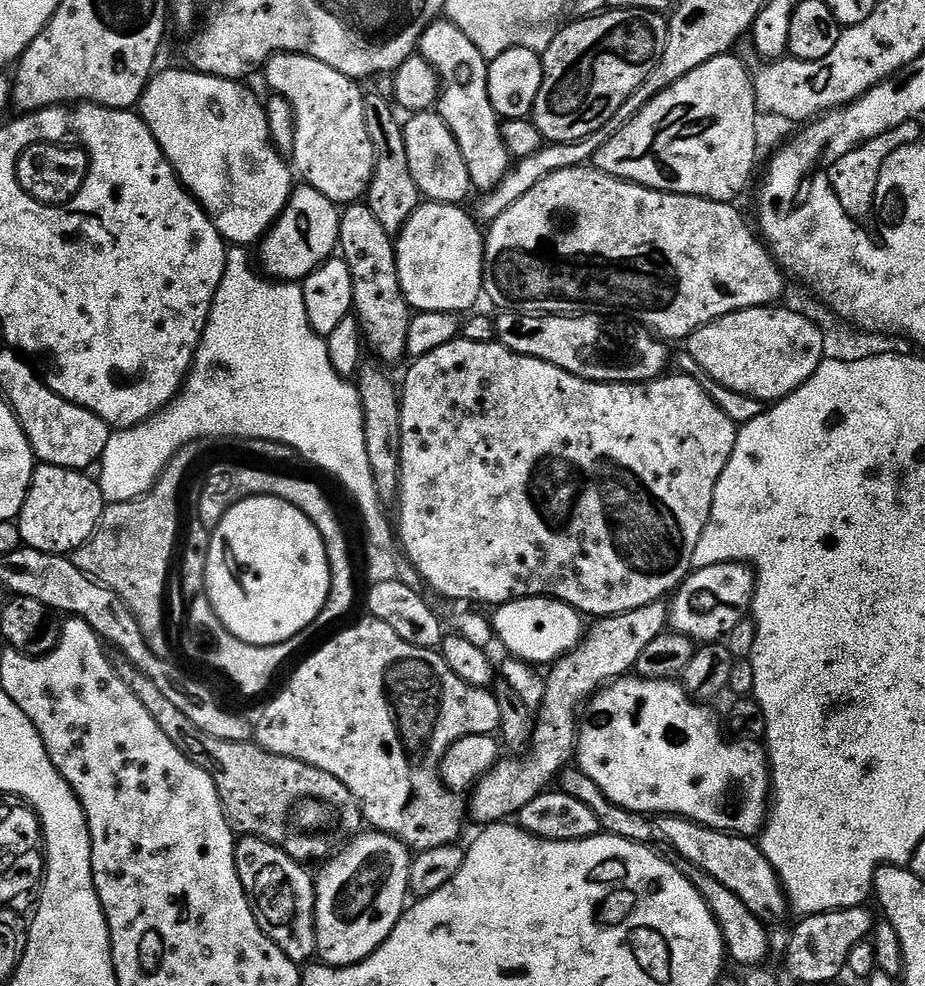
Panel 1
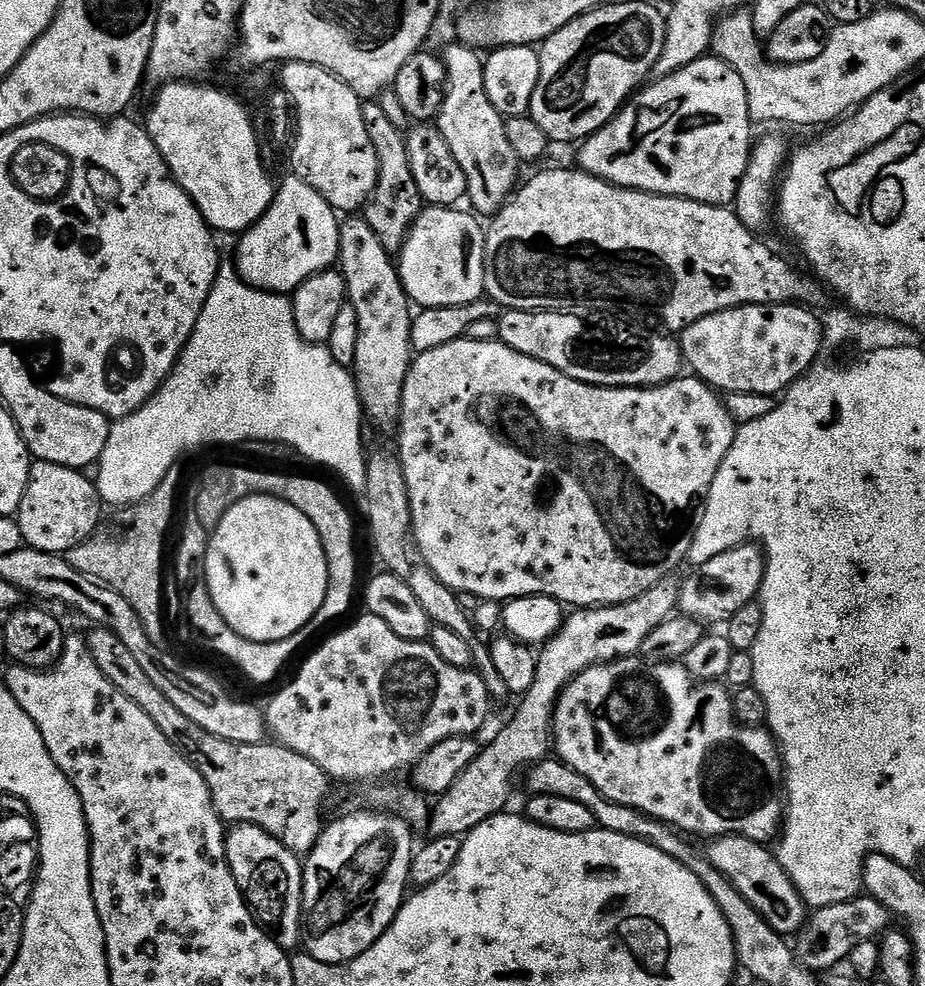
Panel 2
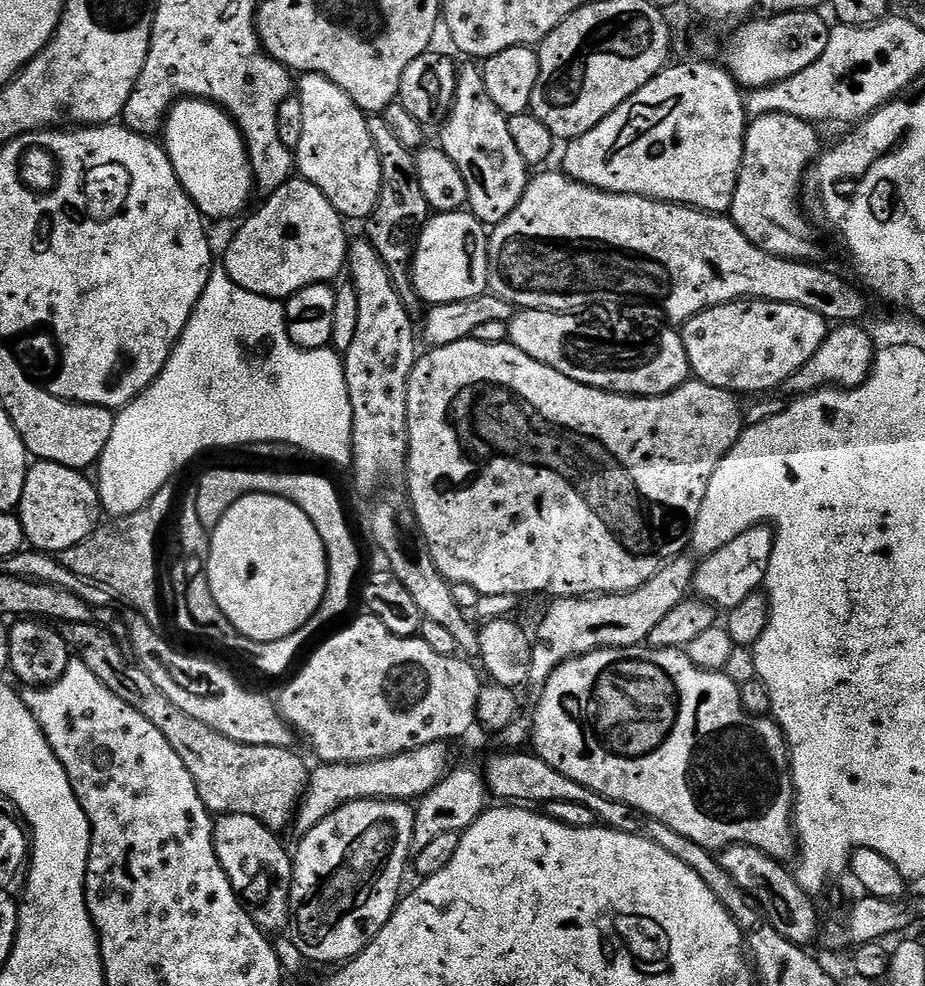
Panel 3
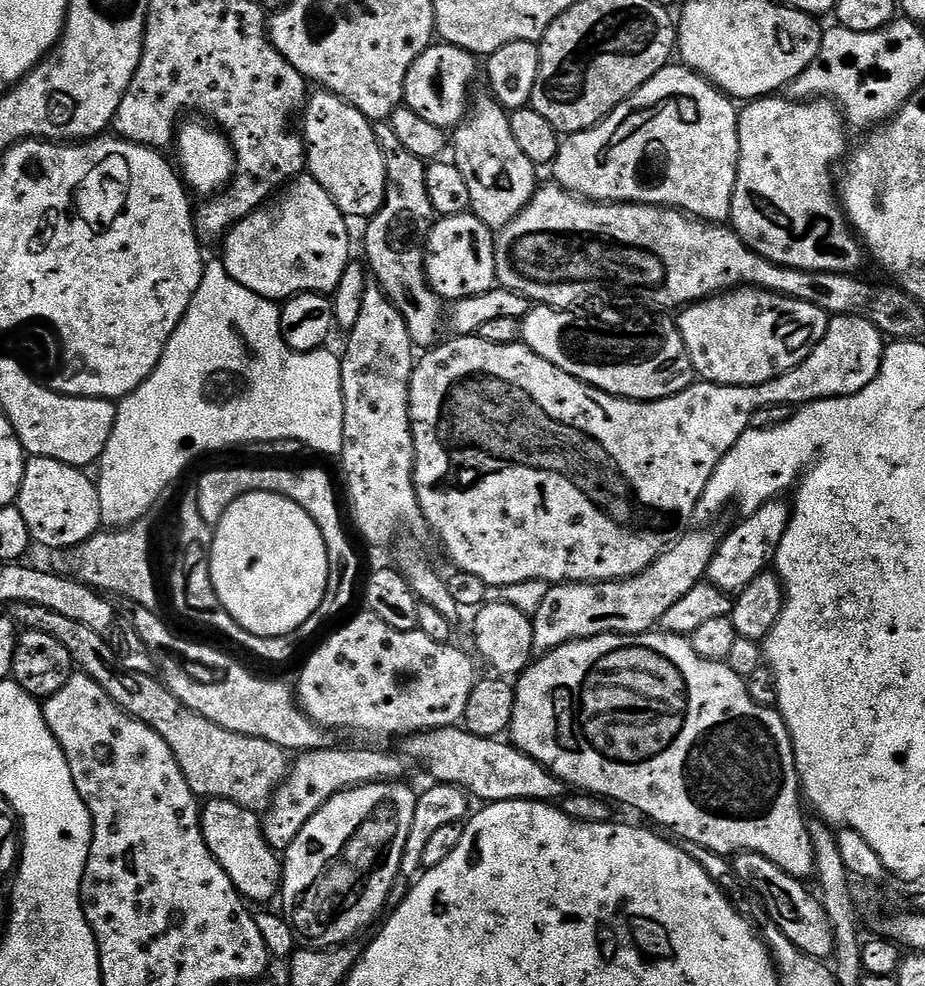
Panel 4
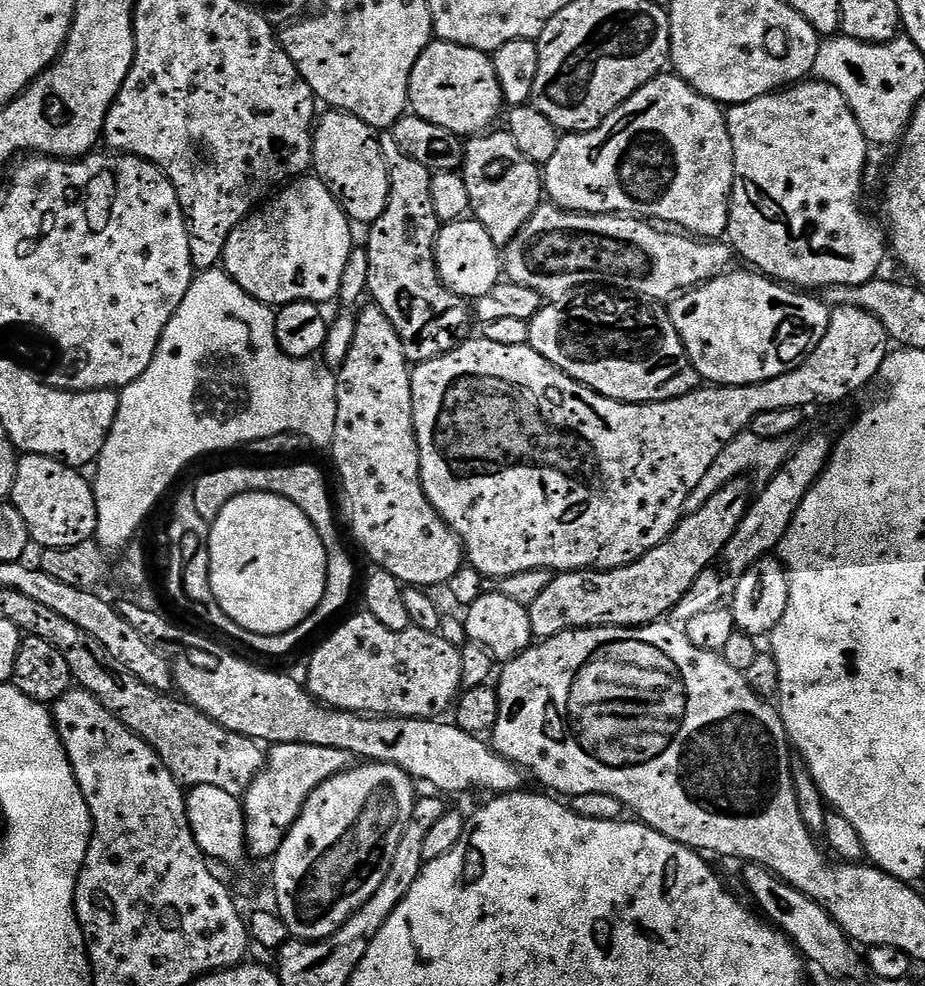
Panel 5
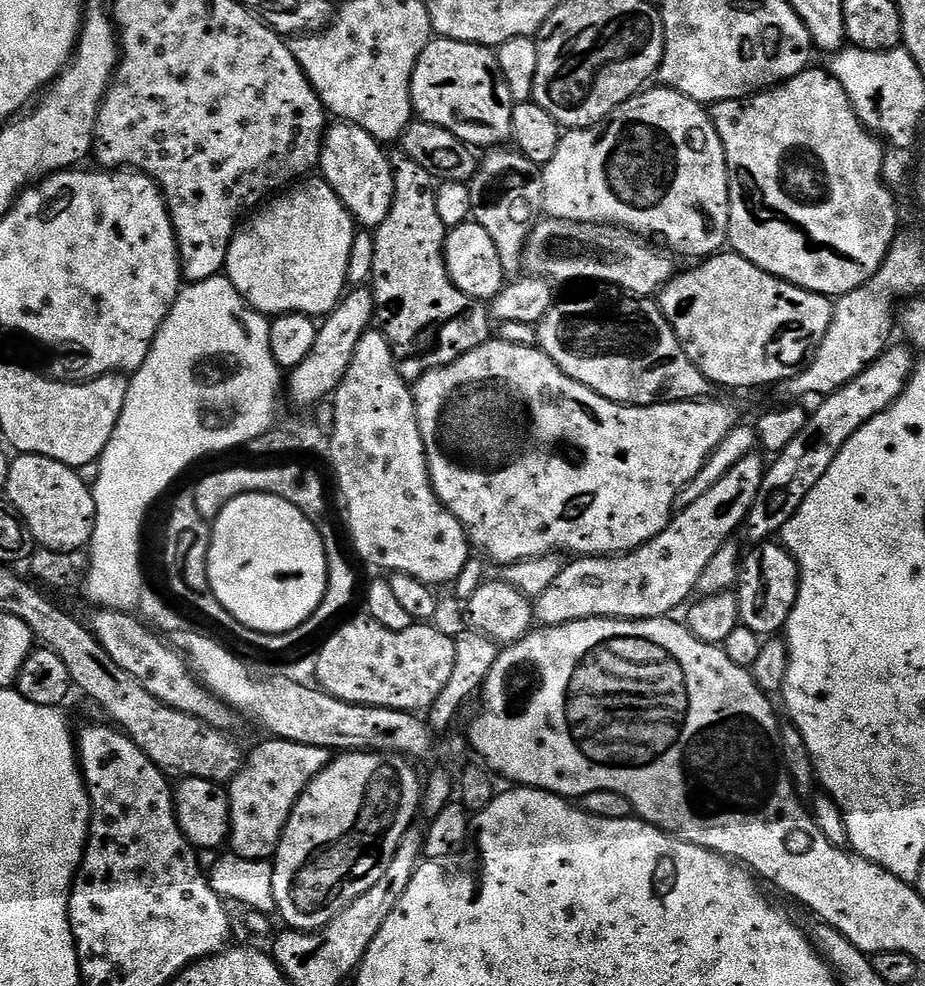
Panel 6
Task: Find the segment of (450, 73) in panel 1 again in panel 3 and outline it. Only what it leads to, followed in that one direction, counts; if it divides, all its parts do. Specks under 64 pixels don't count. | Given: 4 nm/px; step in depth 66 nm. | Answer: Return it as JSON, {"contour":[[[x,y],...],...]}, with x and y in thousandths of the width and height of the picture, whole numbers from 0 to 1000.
{"contour":[[[506,63],[494,72],[489,111],[480,119],[478,129],[474,148],[499,175],[506,194],[505,210],[520,227],[541,227],[556,209],[564,205],[564,197],[571,191],[573,168],[564,156],[560,156],[560,148],[556,148],[556,140],[551,140],[549,119],[534,108],[534,99],[530,99],[525,91],[523,74],[514,64]]]}

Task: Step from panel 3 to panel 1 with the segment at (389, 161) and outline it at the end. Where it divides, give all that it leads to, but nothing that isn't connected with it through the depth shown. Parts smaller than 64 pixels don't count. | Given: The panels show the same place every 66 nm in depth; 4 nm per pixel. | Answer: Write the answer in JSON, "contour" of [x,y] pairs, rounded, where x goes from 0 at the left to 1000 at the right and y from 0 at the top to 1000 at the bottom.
{"contour":[[[403,95],[395,96],[394,106],[391,108],[391,121],[396,124],[396,136],[400,136],[400,148],[404,148],[404,174],[402,184],[398,190],[396,206],[400,213],[404,213],[404,221],[409,221],[409,226],[417,234],[430,237],[443,225],[443,217],[454,210],[456,198],[452,189],[448,185],[448,176],[443,176],[443,166],[439,164],[439,144],[437,143],[437,132],[434,123],[428,123],[430,117],[424,101],[418,101]]]}

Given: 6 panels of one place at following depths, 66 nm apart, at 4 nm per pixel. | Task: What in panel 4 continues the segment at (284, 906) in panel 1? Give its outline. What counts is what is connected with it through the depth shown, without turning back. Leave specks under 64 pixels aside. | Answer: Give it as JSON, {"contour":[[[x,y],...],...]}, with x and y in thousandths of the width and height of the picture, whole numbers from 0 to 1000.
{"contour":[[[226,811],[217,818],[216,837],[227,866],[231,866],[236,878],[240,878],[240,882],[244,882],[249,895],[255,900],[255,904],[264,910],[265,914],[274,915],[272,913],[278,913],[279,916],[285,917],[289,913],[297,914],[299,912],[303,904],[305,872],[301,865],[288,854],[285,837],[278,825],[257,817],[248,811]]]}

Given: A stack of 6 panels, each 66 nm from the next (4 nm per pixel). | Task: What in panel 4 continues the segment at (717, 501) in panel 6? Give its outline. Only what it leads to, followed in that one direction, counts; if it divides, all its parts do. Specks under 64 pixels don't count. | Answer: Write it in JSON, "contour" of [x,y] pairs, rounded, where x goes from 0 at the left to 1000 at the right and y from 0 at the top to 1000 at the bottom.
{"contour":[[[745,538],[741,540],[739,545],[735,547],[731,552],[725,552],[710,568],[701,575],[694,582],[689,584],[682,584],[676,588],[651,588],[648,590],[641,590],[638,592],[599,592],[594,595],[590,606],[586,608],[586,613],[582,615],[582,619],[574,624],[575,626],[575,638],[577,639],[577,658],[581,662],[587,663],[590,661],[598,661],[603,655],[609,653],[615,653],[618,649],[632,649],[639,645],[645,645],[646,643],[672,643],[674,645],[680,645],[681,643],[690,643],[691,641],[704,641],[710,636],[716,627],[716,623],[720,623],[720,619],[724,619],[724,615],[729,615],[729,611],[733,611],[742,602],[746,602],[746,598],[750,598],[752,592],[758,591],[765,583],[765,575],[768,570],[772,566],[774,561],[774,554],[776,551],[776,544],[772,541],[765,540],[770,538]]]}

